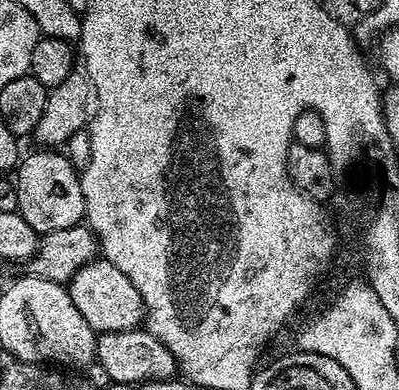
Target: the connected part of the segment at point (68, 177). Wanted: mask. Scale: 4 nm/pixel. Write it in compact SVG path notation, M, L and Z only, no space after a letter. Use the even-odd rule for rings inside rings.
M36 149L22 158L16 172L17 211L39 233L54 231L55 229L71 229L78 226L85 218L85 198L81 188L81 176L78 168L71 165L66 155L57 149Z

